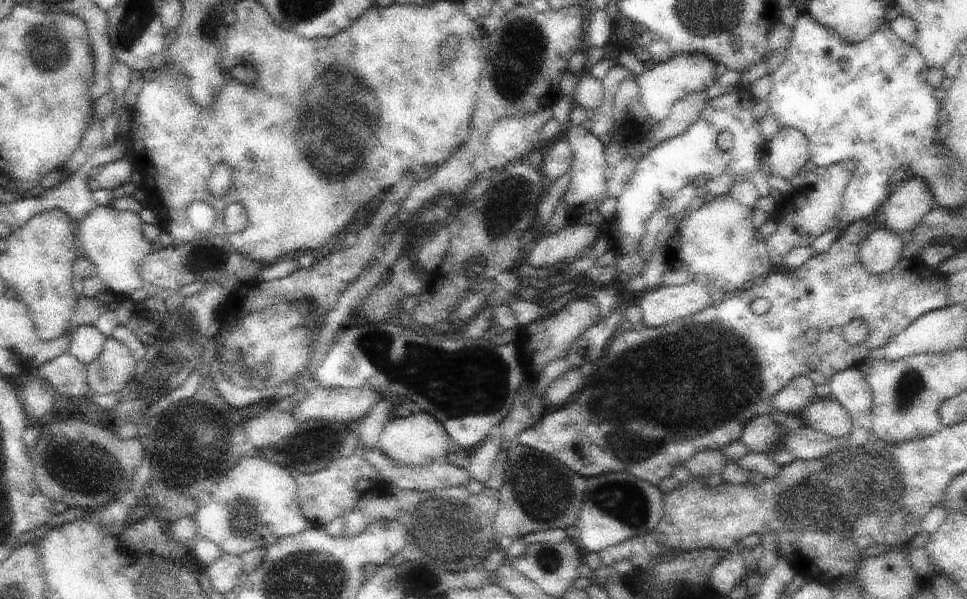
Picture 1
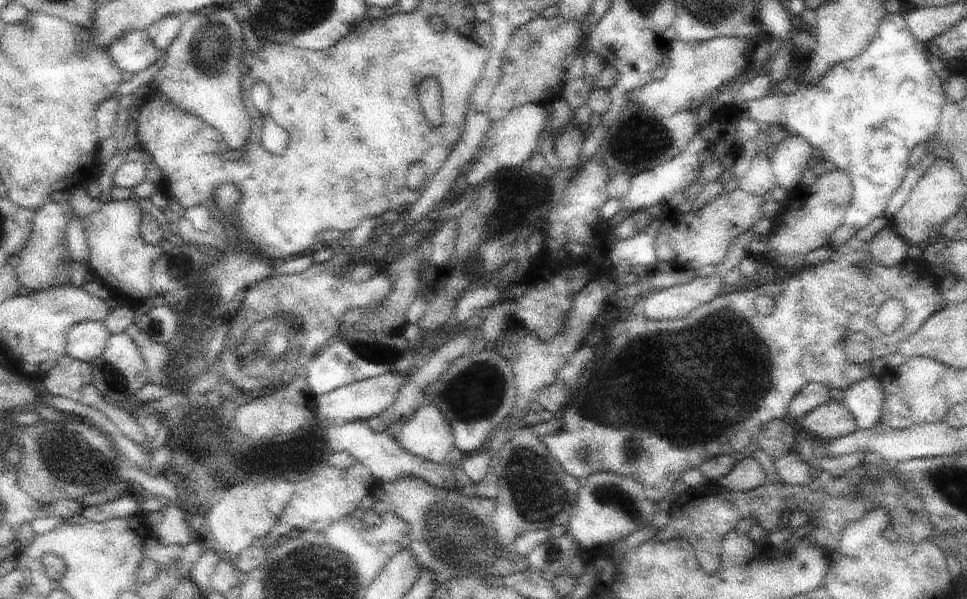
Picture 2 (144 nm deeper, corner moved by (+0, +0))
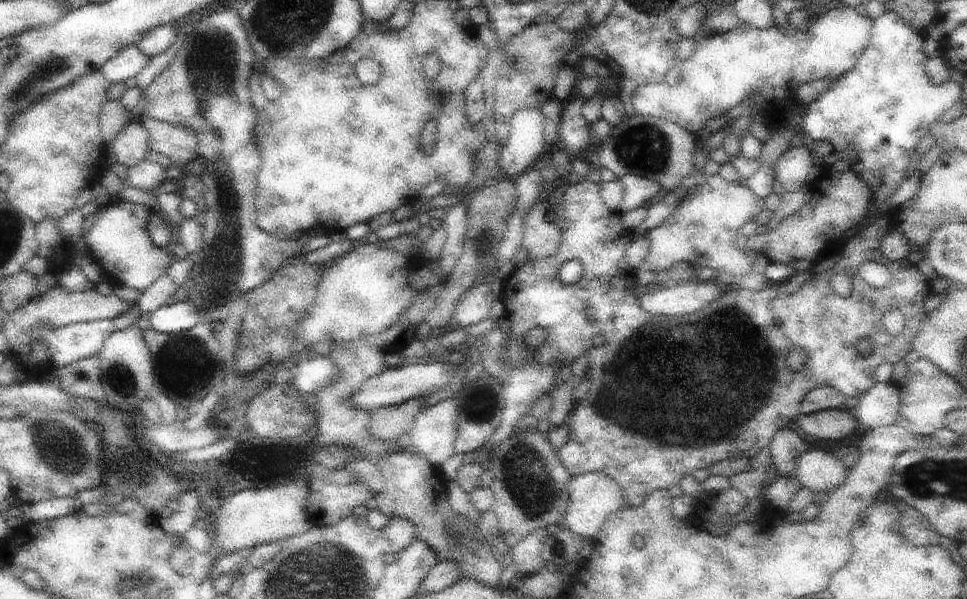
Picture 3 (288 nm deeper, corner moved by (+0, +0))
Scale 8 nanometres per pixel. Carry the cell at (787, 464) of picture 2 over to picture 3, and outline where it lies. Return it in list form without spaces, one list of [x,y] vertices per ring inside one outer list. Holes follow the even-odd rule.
[[[813,450],[797,458],[795,478],[801,480],[801,486],[817,492],[835,492],[843,488],[849,480],[851,466],[845,466],[835,454],[825,450]]]

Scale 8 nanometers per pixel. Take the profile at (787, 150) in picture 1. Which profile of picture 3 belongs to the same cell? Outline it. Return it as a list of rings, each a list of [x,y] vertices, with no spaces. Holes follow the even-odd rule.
[[[789,148],[779,156],[775,164],[775,178],[787,192],[797,192],[803,184],[807,184],[807,172],[813,168],[811,148]]]

